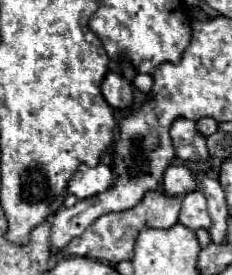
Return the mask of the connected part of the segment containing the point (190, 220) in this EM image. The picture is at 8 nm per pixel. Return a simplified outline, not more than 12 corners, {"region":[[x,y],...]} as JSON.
{"region":[[201,190],[183,198],[179,222],[191,230],[211,226]]}

